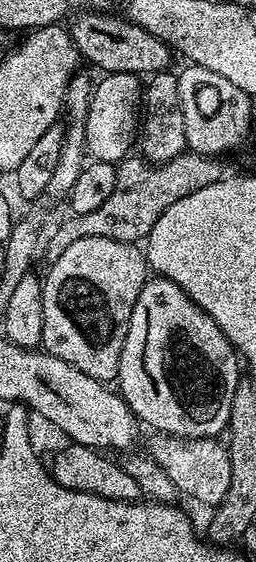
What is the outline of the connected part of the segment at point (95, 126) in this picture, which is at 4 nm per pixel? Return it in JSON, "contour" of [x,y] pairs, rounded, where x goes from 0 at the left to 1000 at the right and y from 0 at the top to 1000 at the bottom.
{"contour":[[[504,128],[402,132],[367,148],[340,212],[324,215],[340,274],[375,288],[461,292],[516,272],[535,253],[535,233],[551,222],[563,148],[547,133]]]}

